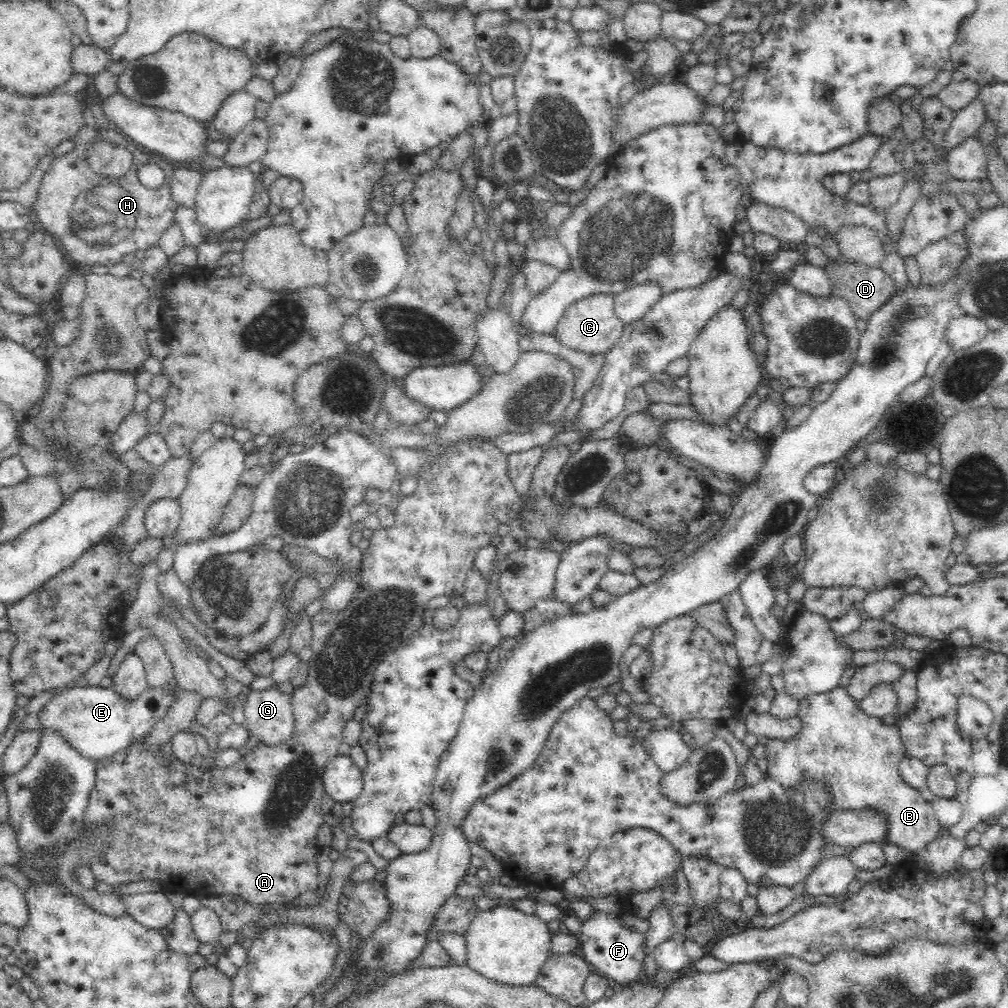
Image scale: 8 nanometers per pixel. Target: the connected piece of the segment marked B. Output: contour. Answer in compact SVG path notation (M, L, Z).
M836 687L834 690L828 692L822 692L822 694L813 694L812 696L806 696L804 700L799 702L799 710L797 716L800 716L803 726L801 732L794 736L792 740L780 740L772 739L767 744L767 771L763 776L767 776L774 782L780 783L780 786L784 790L794 790L798 788L802 782L806 780L821 780L823 784L826 785L827 791L830 793L831 801L827 808L832 811L852 811L852 810L875 810L878 814L884 817L887 827L885 828L885 837L883 842L885 844L894 844L898 848L902 848L906 852L912 854L926 848L928 845L932 844L938 836L940 836L941 829L943 826L938 822L935 812L933 811L931 803L926 801L918 790L914 790L909 784L906 784L901 777L899 764L901 760L905 757L904 747L902 746L902 741L898 738L898 729L894 725L886 725L881 722L880 718L875 718L865 714L858 705L852 700L852 697L847 691L847 687Z

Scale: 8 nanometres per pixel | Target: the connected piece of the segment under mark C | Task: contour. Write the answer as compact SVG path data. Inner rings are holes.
M592 295L572 303L557 322L554 336L560 343L586 354L608 352L622 336L624 321L614 313L615 295Z

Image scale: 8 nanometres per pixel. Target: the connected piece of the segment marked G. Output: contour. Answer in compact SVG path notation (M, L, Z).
M274 684L264 690L251 689L239 720L266 746L280 746L293 735L295 728L291 697Z

